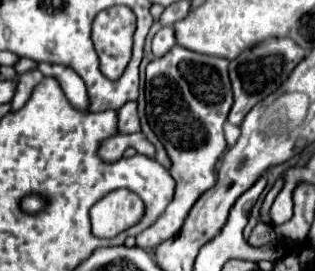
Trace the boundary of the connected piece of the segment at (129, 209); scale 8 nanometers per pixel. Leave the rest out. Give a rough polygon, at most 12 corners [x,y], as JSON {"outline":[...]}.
{"outline":[[114,190],[90,208],[92,234],[114,238],[144,216],[144,202]]}

